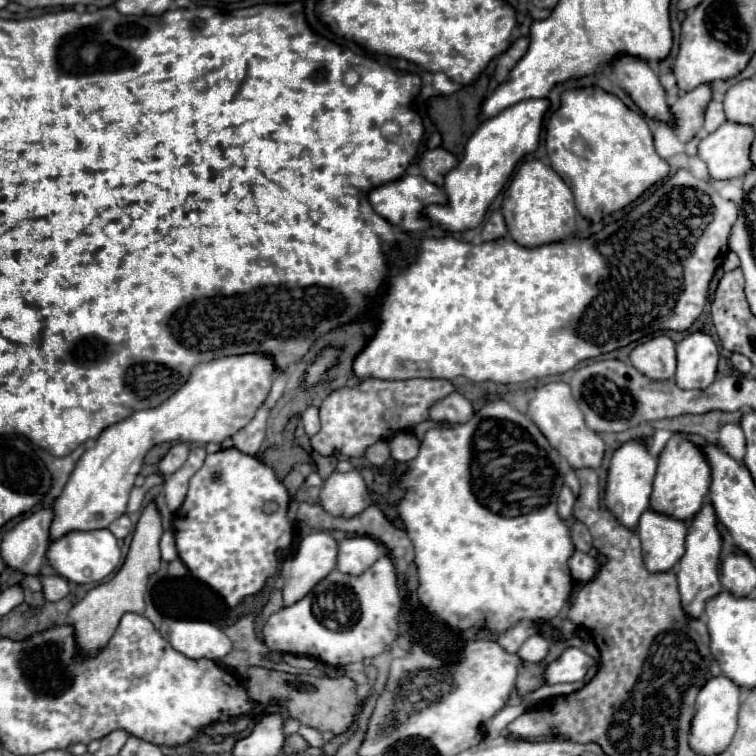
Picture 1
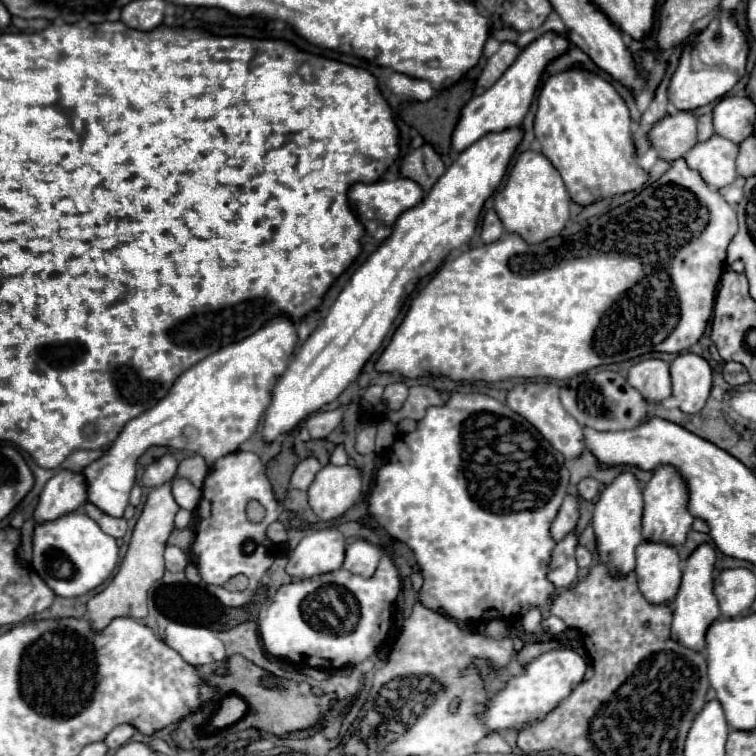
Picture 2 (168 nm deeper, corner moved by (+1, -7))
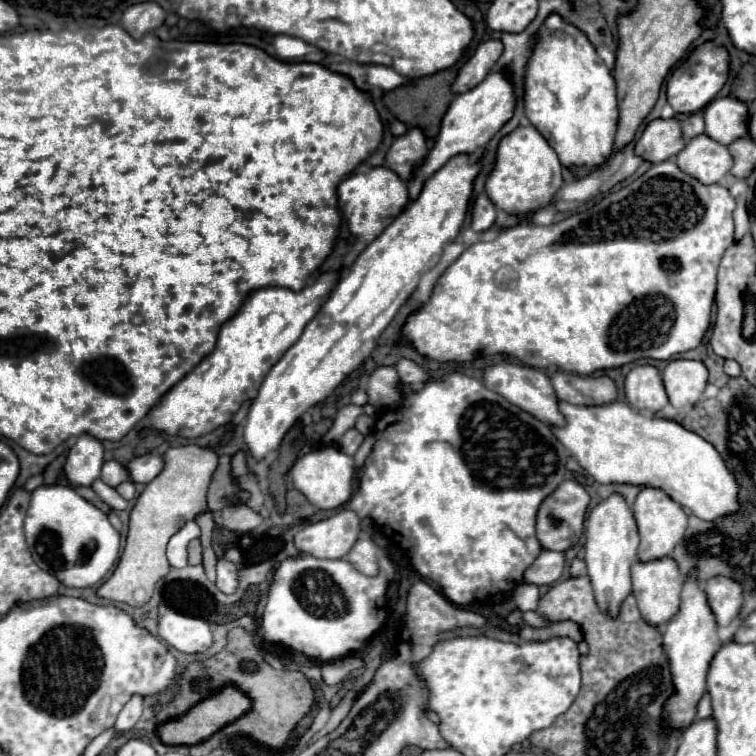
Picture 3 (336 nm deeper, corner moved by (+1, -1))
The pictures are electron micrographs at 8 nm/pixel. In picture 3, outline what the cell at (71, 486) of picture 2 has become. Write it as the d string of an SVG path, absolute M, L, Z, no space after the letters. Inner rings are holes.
M81 434L71 448L67 462L65 462L65 474L69 478L69 484L81 484L91 486L93 480L99 478L103 466L103 444L91 434Z

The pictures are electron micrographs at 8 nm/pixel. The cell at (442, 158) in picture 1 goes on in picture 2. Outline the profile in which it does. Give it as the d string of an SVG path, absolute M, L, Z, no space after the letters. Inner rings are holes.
M423 144L421 148L409 152L401 162L401 174L405 178L415 180L425 192L433 188L439 176L445 174L445 164L439 154L431 148L431 144Z

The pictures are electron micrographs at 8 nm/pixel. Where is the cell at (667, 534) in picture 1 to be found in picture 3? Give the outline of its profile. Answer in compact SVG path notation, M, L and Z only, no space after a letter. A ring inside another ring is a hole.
M661 558L649 564L639 564L635 562L631 568L631 582L633 582L633 596L637 600L641 618L649 624L649 626L663 626L667 624L677 612L679 612L679 594L681 594L681 586L685 582L685 578L679 574L679 568L675 566L673 558Z

